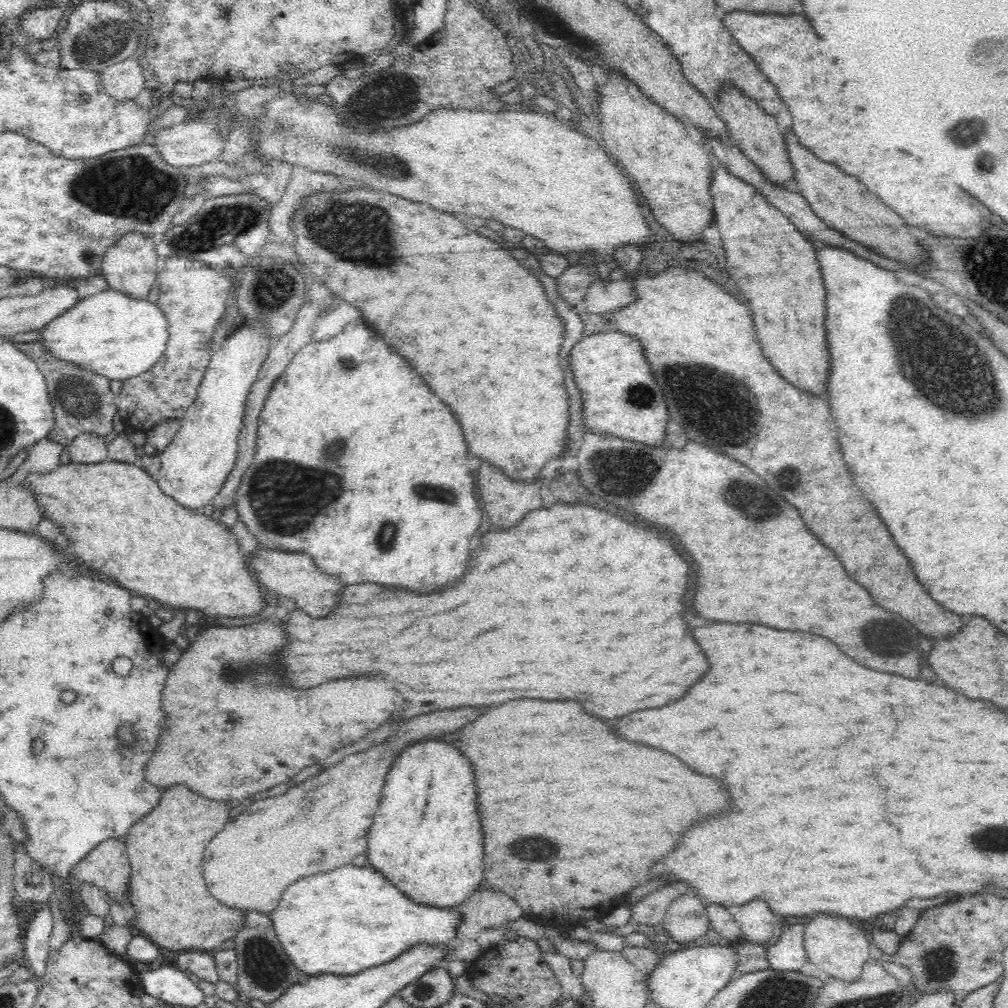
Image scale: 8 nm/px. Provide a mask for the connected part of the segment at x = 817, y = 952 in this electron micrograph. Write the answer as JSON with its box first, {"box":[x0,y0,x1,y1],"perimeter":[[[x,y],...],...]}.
{"box":[804,915,871,982],"perimeter":[[[840,915],[812,916],[812,920],[804,926],[804,948],[806,956],[829,975],[846,982],[856,982],[862,976],[864,964],[870,960],[871,942],[864,935],[864,930],[856,928],[846,917]]]}

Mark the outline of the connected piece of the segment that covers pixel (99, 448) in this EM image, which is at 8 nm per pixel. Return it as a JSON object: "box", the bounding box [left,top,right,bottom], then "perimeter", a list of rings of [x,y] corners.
{"box":[66,433,108,464],"perimeter":[[[98,433],[79,434],[66,450],[76,464],[96,464],[107,460],[108,447],[104,436]]]}

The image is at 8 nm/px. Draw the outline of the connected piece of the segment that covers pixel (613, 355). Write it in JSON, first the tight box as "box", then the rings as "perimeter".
{"box":[570,329,668,447],"perimeter":[[[606,329],[592,336],[583,336],[570,354],[570,364],[578,384],[582,386],[582,400],[584,400],[584,426],[592,432],[608,432],[620,439],[641,442],[645,445],[662,447],[666,438],[666,422],[668,422],[668,408],[664,402],[664,394],[658,382],[652,376],[652,368],[644,356],[644,348],[640,340],[620,331]]]}

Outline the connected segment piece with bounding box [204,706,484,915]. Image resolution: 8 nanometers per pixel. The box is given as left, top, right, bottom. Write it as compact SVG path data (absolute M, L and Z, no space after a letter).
M466 706L416 716L402 724L390 740L348 756L334 768L290 788L286 794L254 802L204 852L204 880L210 894L234 909L268 915L278 906L282 892L296 880L350 864L348 860L368 850L366 828L370 828L378 810L386 772L394 758L404 752L404 746L456 732L478 720L482 712L484 708Z

